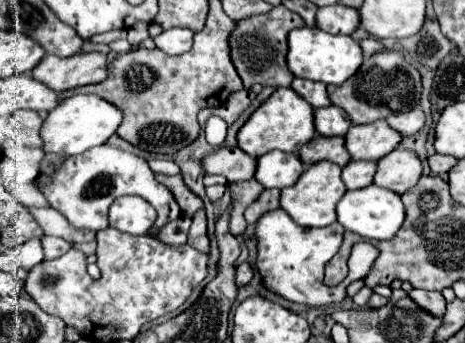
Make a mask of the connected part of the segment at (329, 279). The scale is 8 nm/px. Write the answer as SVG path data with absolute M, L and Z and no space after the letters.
M345 232L345 240L343 240L343 246L341 246L339 254L335 254L335 258L331 258L329 264L325 266L325 280L323 282L327 286L337 286L347 276L347 260L349 260L353 244L359 242L359 240L363 240L359 234Z

